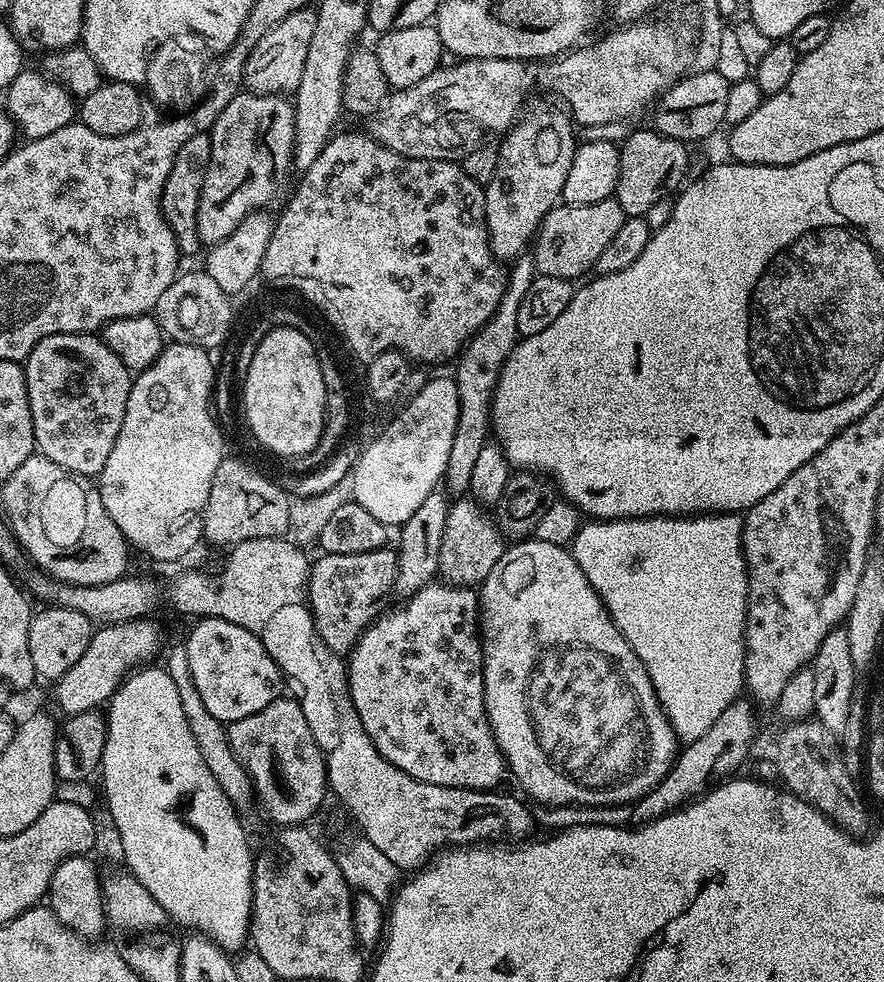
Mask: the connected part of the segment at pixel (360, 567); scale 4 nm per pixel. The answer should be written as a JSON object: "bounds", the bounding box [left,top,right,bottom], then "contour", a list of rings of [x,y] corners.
{"bounds":[306,546,398,653],"contour":[[[385,546],[366,554],[320,554],[317,557],[308,569],[306,603],[312,609],[322,642],[326,642],[334,653],[351,653],[356,639],[381,615],[388,592],[390,596],[396,587],[398,562],[395,551]]]}

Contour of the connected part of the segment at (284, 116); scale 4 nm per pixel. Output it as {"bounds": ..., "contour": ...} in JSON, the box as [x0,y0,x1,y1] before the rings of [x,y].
{"bounds":[198,90,293,246],"contour":[[[241,90],[228,103],[226,110],[218,114],[210,129],[210,166],[198,198],[201,245],[211,246],[230,238],[251,212],[267,209],[275,196],[285,195],[289,187],[288,172],[293,171],[292,106],[293,101],[284,96],[259,96],[257,92]]]}

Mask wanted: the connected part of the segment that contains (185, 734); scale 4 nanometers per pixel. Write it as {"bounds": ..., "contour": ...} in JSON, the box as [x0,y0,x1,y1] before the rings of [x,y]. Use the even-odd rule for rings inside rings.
{"bounds":[98,666,254,954],"contour":[[[141,666],[129,672],[126,679],[121,682],[116,689],[112,699],[106,705],[106,746],[102,750],[102,762],[98,769],[98,780],[104,783],[103,803],[108,806],[110,814],[114,814],[118,831],[122,836],[122,850],[124,851],[122,860],[127,871],[131,872],[146,890],[162,906],[162,910],[167,914],[169,921],[181,924],[184,928],[192,928],[193,933],[207,936],[213,944],[223,948],[229,954],[236,954],[249,943],[250,921],[252,919],[252,865],[254,863],[254,848],[248,845],[248,836],[244,833],[244,828],[240,825],[237,809],[233,808],[230,798],[218,786],[214,774],[210,774],[210,766],[202,762],[202,750],[198,750],[198,742],[194,742],[194,734],[190,734],[190,722],[186,718],[186,713],[182,710],[182,701],[178,699],[178,686],[174,686],[174,678],[170,678],[167,667],[152,668],[156,666]]]}

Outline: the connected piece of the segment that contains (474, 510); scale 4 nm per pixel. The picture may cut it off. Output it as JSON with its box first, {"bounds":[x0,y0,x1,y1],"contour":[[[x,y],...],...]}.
{"bounds":[439,498,506,586],"contour":[[[460,498],[449,507],[446,514],[446,530],[440,550],[439,575],[449,584],[479,586],[494,570],[498,558],[502,558],[506,541],[496,521],[483,507],[471,498]]]}

